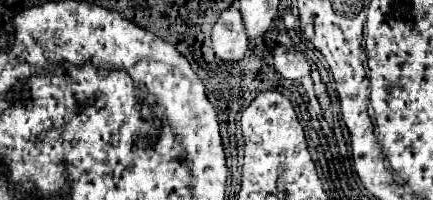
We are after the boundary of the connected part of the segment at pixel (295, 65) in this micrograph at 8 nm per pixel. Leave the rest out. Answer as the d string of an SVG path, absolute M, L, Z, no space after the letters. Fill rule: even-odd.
M286 46L274 48L274 68L288 80L300 80L302 76L310 74L310 64L306 56Z

